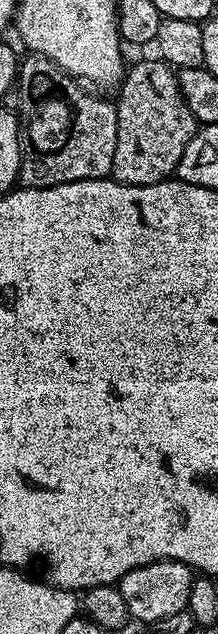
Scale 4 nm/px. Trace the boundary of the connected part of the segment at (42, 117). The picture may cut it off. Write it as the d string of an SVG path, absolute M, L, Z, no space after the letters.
M37 54L29 58L31 60L21 61L16 81L18 138L24 157L22 167L18 169L17 183L24 188L51 188L63 183L67 175L66 159L86 167L72 172L75 180L105 177L114 166L118 137L117 107L106 101L109 99L89 96L85 92L87 89L72 75L62 71L55 60Z

